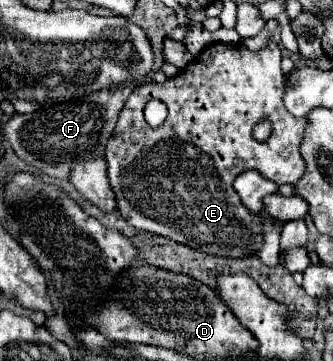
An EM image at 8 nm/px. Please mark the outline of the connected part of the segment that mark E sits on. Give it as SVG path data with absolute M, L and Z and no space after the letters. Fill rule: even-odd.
M272 40L268 42L268 46L260 52L250 52L242 42L238 44L224 44L224 42L212 42L208 44L208 48L204 48L204 52L196 58L196 62L190 62L190 66L180 72L178 76L174 78L168 78L164 84L142 84L138 90L134 90L130 94L130 98L126 100L122 112L120 112L120 118L118 118L118 124L108 140L108 146L106 146L106 162L108 162L108 180L110 180L110 186L116 194L116 202L118 202L118 212L122 214L122 218L134 226L136 230L144 230L144 232L152 232L152 234L160 234L164 238L170 238L178 244L186 244L190 248L196 248L204 254L212 254L212 256L222 256L222 258L250 258L250 256L258 256L258 252L262 250L264 246L264 220L262 220L262 212L256 212L252 214L240 200L238 192L232 188L232 182L236 180L238 174L242 174L244 170L250 170L250 168L256 168L262 176L274 180L276 184L296 184L300 180L300 174L306 172L306 164L302 160L302 156L298 154L300 150L300 144L302 144L302 136L304 136L304 130L308 128L308 120L306 118L292 118L288 114L288 110L282 106L282 78L284 78L284 72L280 68L280 48L278 44L274 44ZM150 98L156 98L156 100L162 100L166 106L168 106L168 118L164 120L162 126L158 128L152 128L148 126L148 122L144 120L144 106ZM260 118L270 118L272 120L272 136L268 138L268 142L256 142L252 138L252 128L256 126L256 122Z

